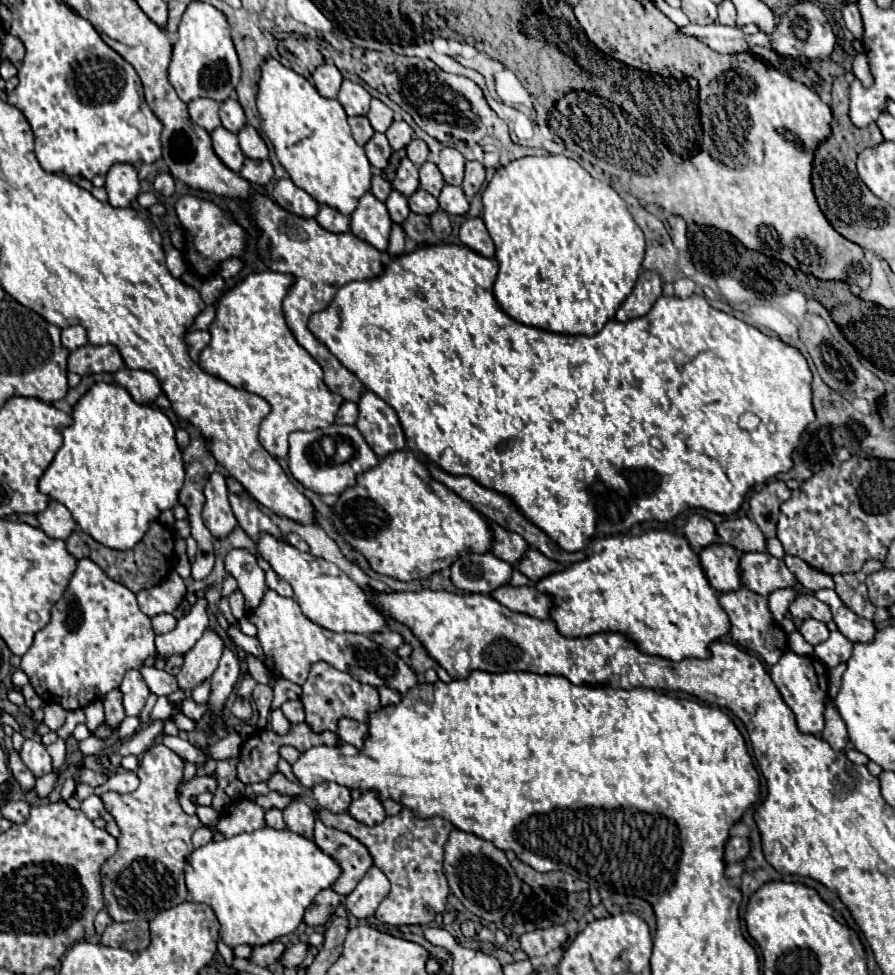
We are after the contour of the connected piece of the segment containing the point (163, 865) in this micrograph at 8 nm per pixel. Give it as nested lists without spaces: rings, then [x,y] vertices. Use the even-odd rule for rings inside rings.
[[[153,743],[139,761],[139,787],[127,795],[107,793],[101,797],[105,809],[115,817],[121,829],[117,853],[101,867],[103,899],[113,921],[151,921],[157,913],[187,899],[187,887],[183,879],[185,857],[193,851],[193,831],[203,827],[203,823],[197,815],[187,815],[179,805],[177,783],[183,777],[183,765],[185,759],[175,751],[163,743]],[[175,841],[183,841],[187,847],[181,859],[175,855],[175,851],[171,853],[171,843]]]

